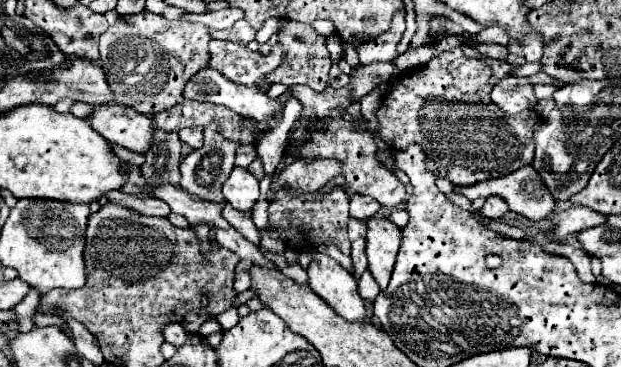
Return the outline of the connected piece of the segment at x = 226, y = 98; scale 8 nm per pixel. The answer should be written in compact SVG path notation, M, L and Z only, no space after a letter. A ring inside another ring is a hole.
M204 68L198 74L194 74L186 88L184 88L184 98L188 100L198 100L198 102L212 102L212 104L222 104L230 110L234 110L236 114L242 116L250 116L256 122L266 122L268 128L276 128L280 124L282 118L282 96L278 98L270 98L266 92L258 90L258 88L248 88L248 86L240 86L234 82L228 82L218 70L212 68Z

